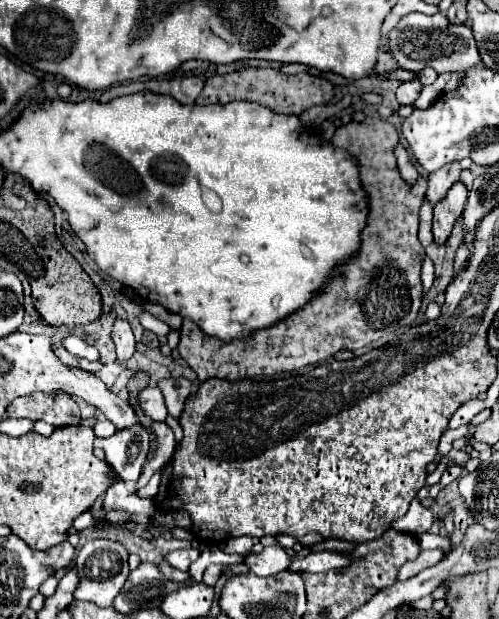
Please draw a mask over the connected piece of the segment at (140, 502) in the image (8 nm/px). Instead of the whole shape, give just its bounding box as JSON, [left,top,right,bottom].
[105,481,155,515]

